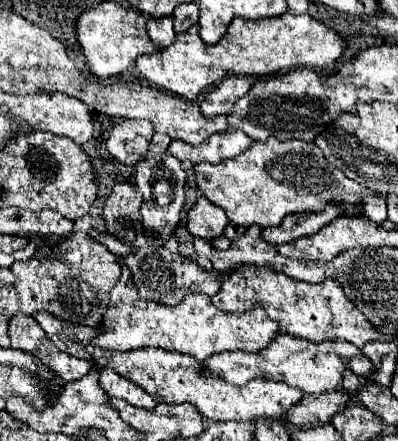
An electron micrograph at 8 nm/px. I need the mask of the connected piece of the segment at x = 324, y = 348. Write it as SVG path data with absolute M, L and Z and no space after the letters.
M280 333L264 351L260 353L244 353L244 351L224 351L220 355L212 355L202 363L202 373L220 377L234 385L246 385L254 377L264 377L270 381L282 381L290 387L298 387L304 393L320 395L336 389L342 381L344 369L352 369L356 375L364 377L372 371L372 363L362 355L358 347L338 341L312 343L306 339L296 339Z

